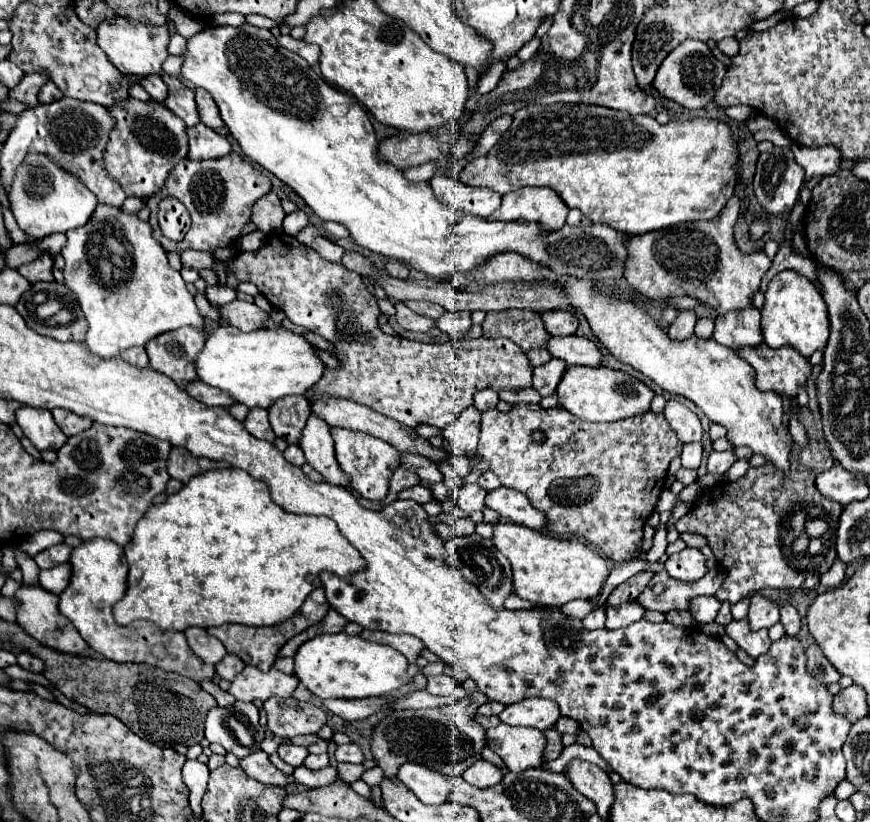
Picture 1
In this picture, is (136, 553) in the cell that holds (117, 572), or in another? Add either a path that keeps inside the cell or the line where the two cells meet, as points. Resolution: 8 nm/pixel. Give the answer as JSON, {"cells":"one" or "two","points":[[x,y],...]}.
{"cells":"two","points":[[124,547],[128,563],[127,590],[125,596],[113,605],[112,614],[117,625],[122,626],[130,625],[138,620],[145,620]]}

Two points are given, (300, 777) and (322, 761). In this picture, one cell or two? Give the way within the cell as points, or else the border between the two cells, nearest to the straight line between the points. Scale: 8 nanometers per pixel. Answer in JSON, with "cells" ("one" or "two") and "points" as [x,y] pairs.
{"cells":"two","points":[[303,765],[312,770],[323,769],[323,767],[328,767],[330,765]]}

